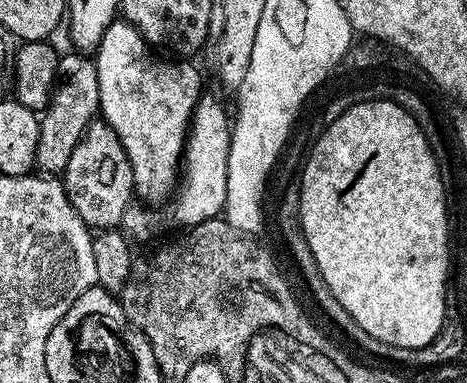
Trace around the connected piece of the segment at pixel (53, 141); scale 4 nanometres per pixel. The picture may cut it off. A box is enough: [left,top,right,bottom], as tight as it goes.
[36,52,100,174]

